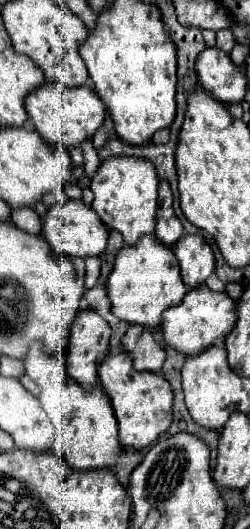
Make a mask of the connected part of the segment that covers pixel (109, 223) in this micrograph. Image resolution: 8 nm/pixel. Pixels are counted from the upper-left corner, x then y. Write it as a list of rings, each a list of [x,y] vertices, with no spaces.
[[[111,156],[103,160],[91,178],[91,190],[95,194],[91,208],[99,214],[107,228],[119,228],[125,244],[135,244],[139,236],[153,234],[155,210],[157,210],[157,174],[147,158]]]

